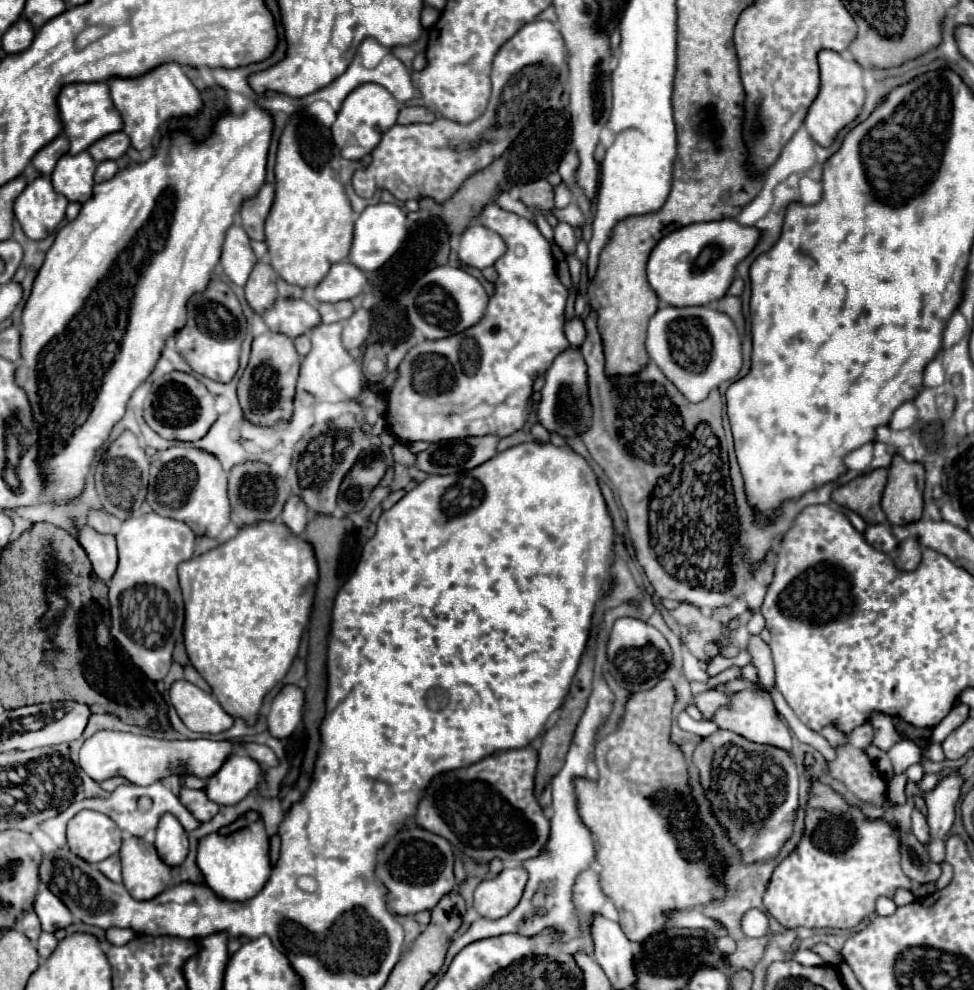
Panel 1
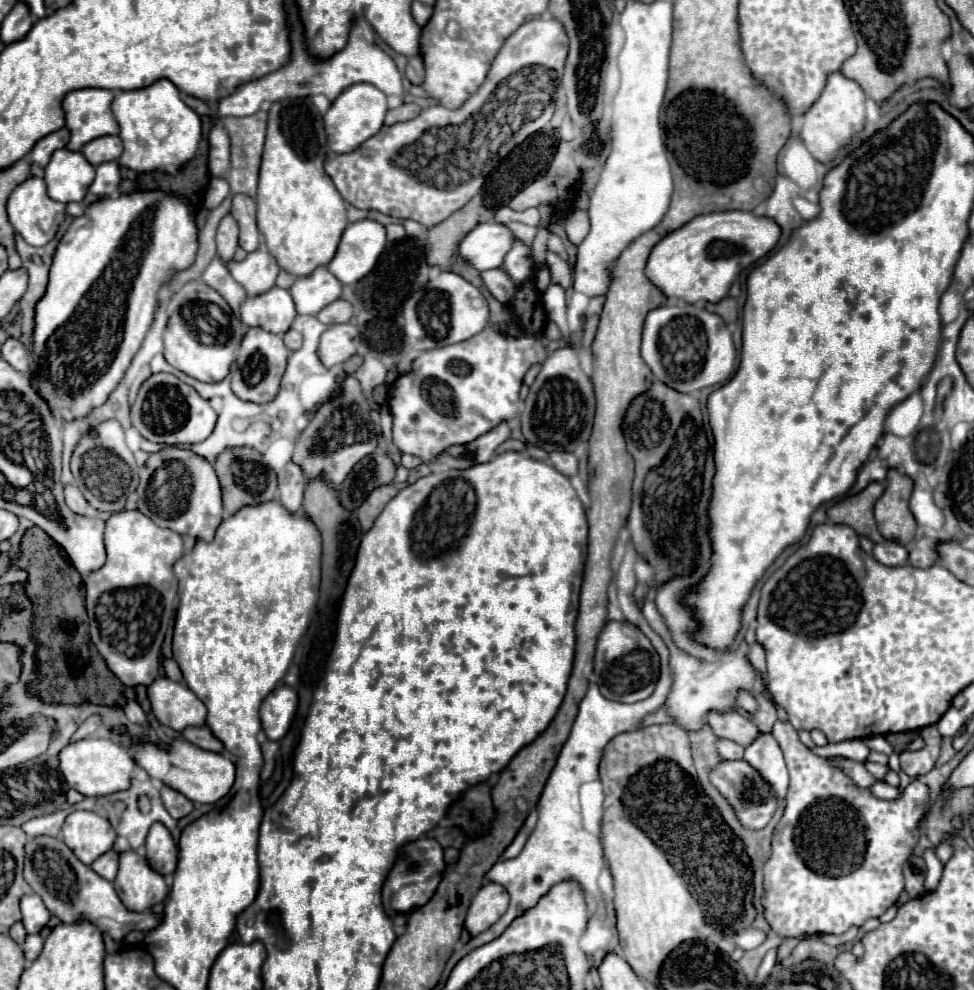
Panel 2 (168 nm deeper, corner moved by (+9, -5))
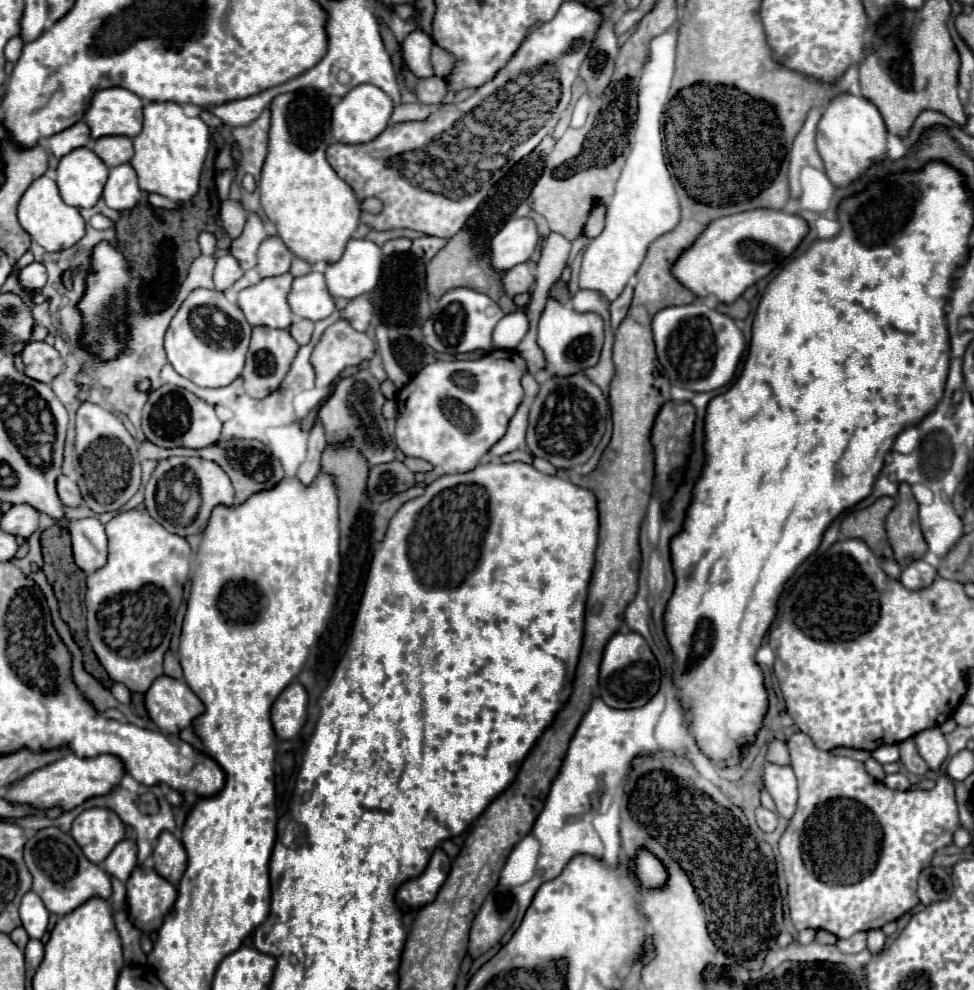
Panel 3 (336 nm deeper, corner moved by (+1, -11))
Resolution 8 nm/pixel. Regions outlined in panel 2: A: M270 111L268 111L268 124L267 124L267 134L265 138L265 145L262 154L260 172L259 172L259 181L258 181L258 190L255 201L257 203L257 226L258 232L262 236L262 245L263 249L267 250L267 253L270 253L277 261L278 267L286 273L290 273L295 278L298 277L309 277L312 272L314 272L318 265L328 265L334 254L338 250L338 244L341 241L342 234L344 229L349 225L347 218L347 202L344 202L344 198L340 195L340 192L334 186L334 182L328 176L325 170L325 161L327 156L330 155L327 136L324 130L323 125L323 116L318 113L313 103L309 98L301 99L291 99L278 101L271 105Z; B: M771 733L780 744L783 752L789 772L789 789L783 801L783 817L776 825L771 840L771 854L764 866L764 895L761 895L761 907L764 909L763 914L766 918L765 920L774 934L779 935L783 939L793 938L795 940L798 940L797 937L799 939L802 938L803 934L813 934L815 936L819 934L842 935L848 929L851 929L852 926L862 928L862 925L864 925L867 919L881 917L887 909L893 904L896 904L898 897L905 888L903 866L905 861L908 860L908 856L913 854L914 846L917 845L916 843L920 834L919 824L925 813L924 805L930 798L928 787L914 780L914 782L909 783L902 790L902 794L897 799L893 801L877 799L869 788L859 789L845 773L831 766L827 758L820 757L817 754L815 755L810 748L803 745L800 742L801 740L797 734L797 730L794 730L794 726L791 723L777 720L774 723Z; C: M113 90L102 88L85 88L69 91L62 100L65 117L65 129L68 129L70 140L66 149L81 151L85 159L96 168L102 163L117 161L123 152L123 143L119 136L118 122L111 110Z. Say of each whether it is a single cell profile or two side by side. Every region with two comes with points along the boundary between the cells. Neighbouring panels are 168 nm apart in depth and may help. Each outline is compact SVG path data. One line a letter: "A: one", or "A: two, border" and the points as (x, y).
A: one
B: one
C: two, border (118, 136), (116, 134), (98, 136), (90, 140), (81, 150)

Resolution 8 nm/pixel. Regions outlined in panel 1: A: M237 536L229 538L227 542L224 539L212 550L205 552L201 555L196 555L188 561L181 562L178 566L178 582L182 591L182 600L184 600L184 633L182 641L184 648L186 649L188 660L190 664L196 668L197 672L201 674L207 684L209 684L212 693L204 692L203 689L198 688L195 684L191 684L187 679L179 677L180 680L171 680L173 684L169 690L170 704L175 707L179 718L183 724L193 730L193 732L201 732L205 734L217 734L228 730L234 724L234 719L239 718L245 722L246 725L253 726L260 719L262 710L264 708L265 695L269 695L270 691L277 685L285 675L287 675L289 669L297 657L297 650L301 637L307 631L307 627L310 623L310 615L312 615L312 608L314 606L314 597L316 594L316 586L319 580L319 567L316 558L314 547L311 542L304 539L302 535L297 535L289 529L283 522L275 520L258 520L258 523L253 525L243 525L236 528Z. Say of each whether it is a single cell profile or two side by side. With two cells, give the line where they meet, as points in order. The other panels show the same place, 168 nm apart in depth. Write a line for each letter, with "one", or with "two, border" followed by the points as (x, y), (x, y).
A: two, border (212, 693), (218, 703), (234, 718)

